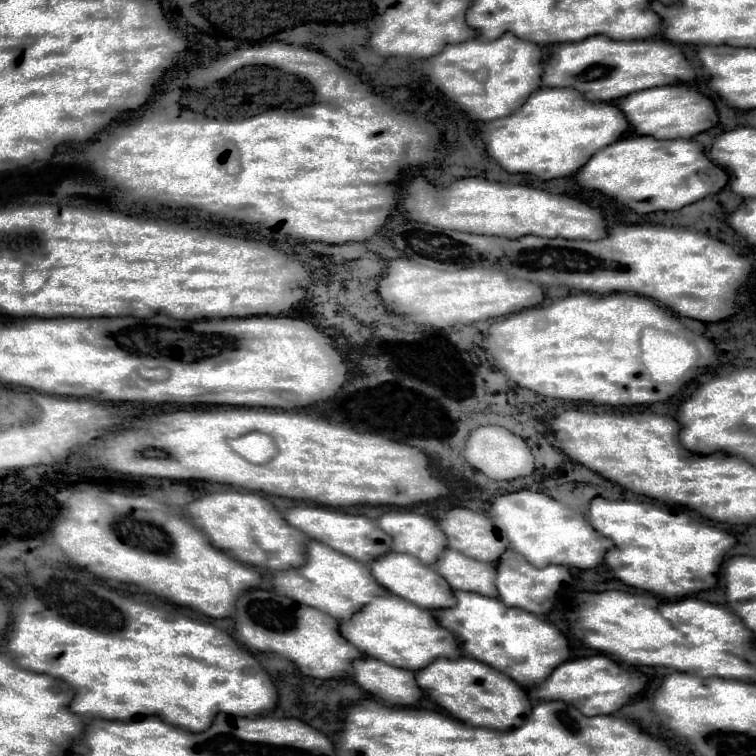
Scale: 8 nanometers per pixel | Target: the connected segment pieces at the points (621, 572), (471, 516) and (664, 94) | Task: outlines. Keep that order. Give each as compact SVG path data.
M593 498L587 518L601 536L611 538L615 544L603 560L611 574L627 586L663 598L681 598L713 588L723 556L737 542L725 530L705 526L685 512L673 512L655 502Z
M455 506L443 514L443 518L437 522L439 528L443 528L447 536L447 546L481 562L497 562L499 556L507 550L507 542L503 542L497 532L493 534L493 524L483 512L473 512L463 506Z
M685 86L647 88L643 92L633 92L631 96L617 100L617 104L619 108L623 108L623 112L627 112L627 116L631 116L631 124L635 124L635 134L655 136L657 140L691 138L717 124L717 110L713 102Z

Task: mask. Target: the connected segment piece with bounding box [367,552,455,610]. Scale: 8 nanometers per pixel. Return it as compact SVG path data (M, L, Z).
M387 552L387 556L379 556L379 560L371 560L371 564L367 564L367 566L369 566L369 570L379 586L383 586L387 592L391 592L391 594L395 594L411 604L417 604L417 606L427 608L427 610L455 606L455 596L453 596L453 590L449 588L449 584L431 566L421 564L415 556Z

